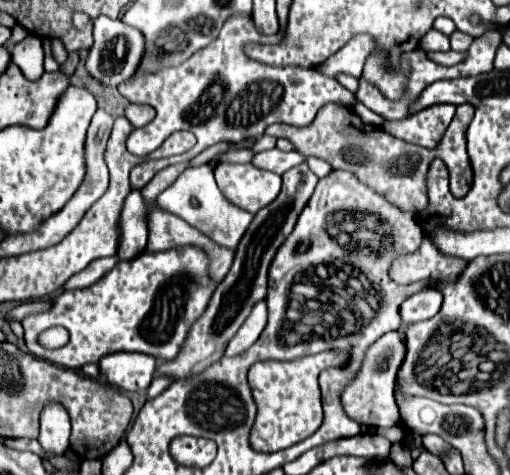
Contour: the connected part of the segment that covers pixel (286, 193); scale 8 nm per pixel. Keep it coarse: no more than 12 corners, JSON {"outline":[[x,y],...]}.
{"outline":[[306,162],[254,214],[230,272],[156,376],[196,376],[224,356],[318,176]]}

